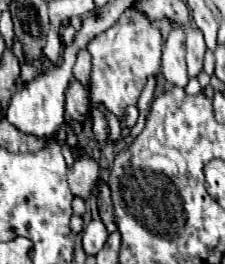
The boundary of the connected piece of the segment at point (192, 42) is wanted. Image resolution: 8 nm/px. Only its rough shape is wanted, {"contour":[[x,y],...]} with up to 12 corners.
{"contour":[[198,28],[186,30],[190,78],[202,72],[206,44]]}

